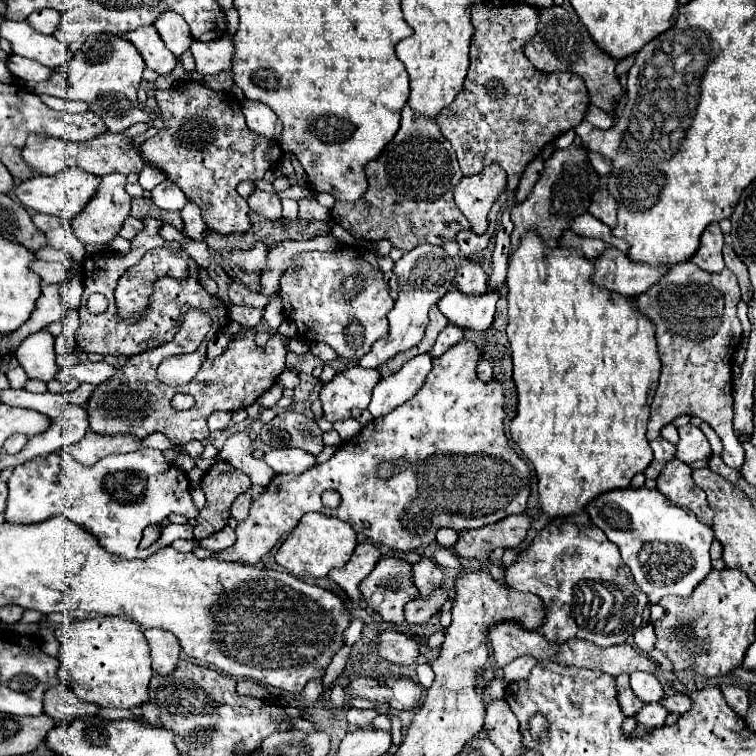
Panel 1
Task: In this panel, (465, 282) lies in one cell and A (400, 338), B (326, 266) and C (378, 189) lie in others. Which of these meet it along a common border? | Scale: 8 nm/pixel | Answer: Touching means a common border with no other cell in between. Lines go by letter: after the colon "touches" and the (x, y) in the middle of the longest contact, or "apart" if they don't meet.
A: touches (455, 275)
B: apart
C: apart

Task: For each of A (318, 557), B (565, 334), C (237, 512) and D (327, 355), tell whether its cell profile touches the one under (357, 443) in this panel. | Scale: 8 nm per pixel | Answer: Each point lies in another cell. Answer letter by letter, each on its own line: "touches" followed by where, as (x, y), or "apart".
A: touches (327, 515)
B: touches (517, 449)
C: touches (251, 505)
D: apart

